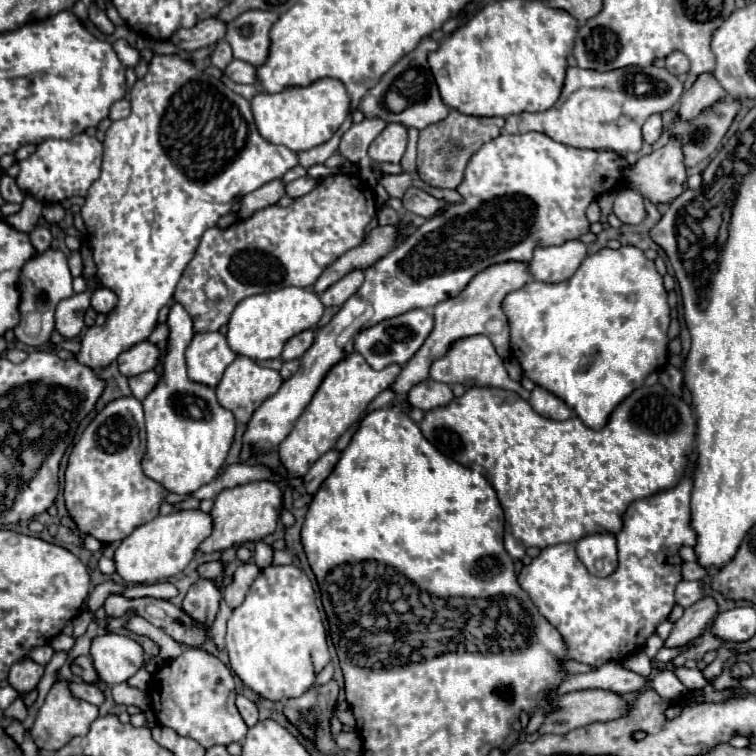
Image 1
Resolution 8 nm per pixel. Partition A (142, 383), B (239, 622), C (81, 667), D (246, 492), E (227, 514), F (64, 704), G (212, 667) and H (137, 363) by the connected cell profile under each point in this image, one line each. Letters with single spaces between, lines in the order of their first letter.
A
B
C
D E
F
G
H

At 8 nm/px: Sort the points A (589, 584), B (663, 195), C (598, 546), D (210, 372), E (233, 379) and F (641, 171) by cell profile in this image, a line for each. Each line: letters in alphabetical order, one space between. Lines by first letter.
A
B F
C
D
E

